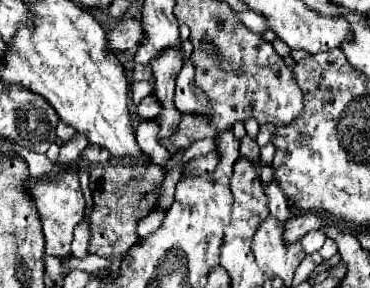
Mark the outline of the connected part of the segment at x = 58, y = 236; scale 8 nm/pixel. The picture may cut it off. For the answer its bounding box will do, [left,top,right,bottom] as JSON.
[30,170,84,257]

